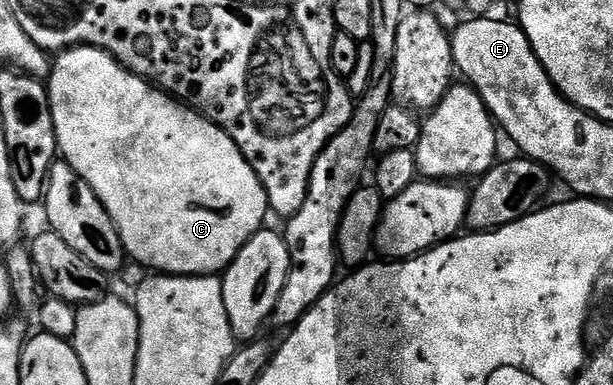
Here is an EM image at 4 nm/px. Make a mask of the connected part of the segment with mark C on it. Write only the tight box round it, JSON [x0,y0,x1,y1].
[48,46,270,276]

